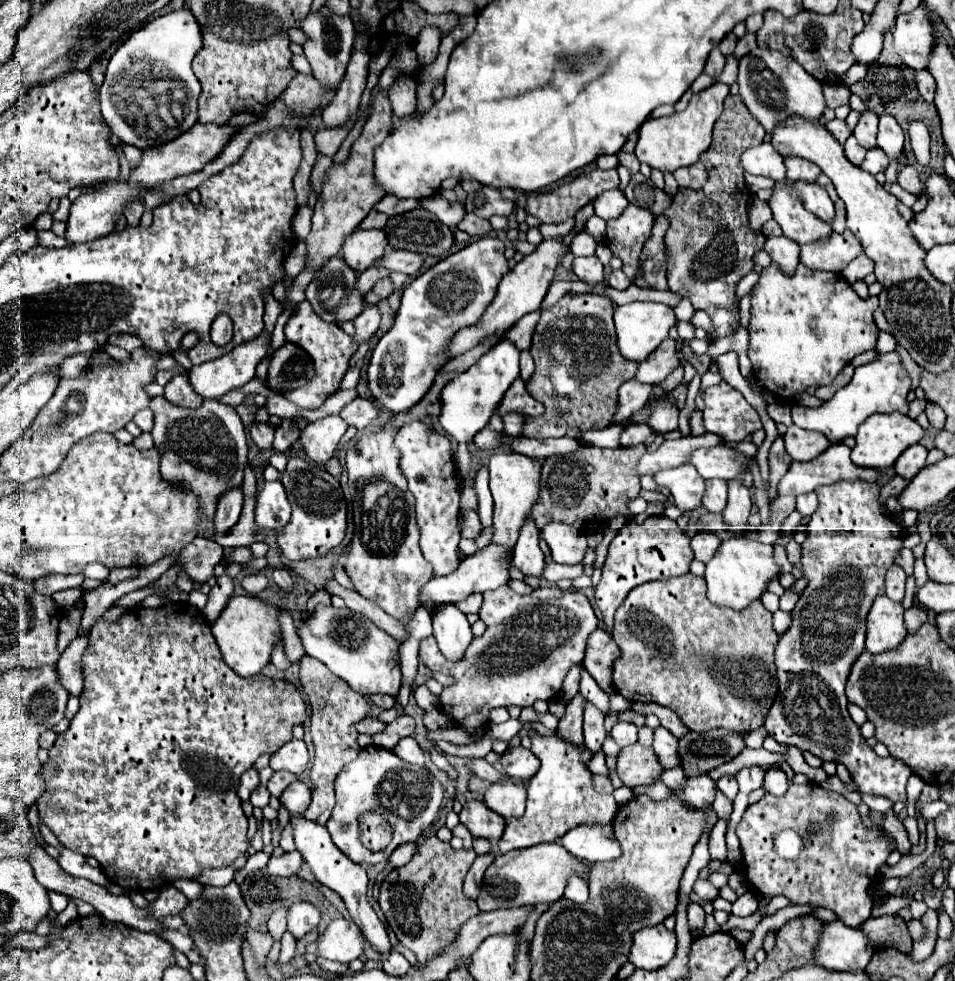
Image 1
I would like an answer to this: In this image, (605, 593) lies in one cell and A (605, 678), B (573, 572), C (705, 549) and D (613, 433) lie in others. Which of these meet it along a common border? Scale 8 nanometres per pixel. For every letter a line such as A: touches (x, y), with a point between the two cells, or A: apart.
A: touches (607, 633)
B: apart
C: touches (691, 549)
D: apart

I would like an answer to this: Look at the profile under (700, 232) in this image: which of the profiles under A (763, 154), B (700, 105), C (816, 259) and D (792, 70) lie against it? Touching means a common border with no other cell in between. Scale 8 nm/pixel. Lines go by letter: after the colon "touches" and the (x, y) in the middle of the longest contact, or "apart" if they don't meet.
A: touches (743, 152)
B: touches (713, 128)
C: apart
D: touches (753, 115)

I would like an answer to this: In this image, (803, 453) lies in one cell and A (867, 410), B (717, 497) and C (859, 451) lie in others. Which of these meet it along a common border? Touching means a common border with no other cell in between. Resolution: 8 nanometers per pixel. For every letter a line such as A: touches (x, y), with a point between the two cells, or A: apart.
A: touches (814, 431)
B: apart
C: apart

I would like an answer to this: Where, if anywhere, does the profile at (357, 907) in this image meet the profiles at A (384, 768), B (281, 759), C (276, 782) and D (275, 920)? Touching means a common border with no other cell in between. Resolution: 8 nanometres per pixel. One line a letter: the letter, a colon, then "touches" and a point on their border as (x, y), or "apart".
A: touches (340, 849)
B: apart
C: apart
D: apart

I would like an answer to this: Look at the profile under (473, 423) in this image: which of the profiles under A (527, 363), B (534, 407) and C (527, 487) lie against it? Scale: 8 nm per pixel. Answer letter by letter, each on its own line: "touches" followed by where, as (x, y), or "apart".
A: touches (519, 363)
B: touches (507, 390)
C: apart

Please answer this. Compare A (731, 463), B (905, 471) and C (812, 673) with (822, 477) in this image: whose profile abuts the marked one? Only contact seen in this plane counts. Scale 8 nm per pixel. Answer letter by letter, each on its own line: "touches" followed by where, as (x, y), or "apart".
A: apart
B: apart
C: touches (846, 479)

